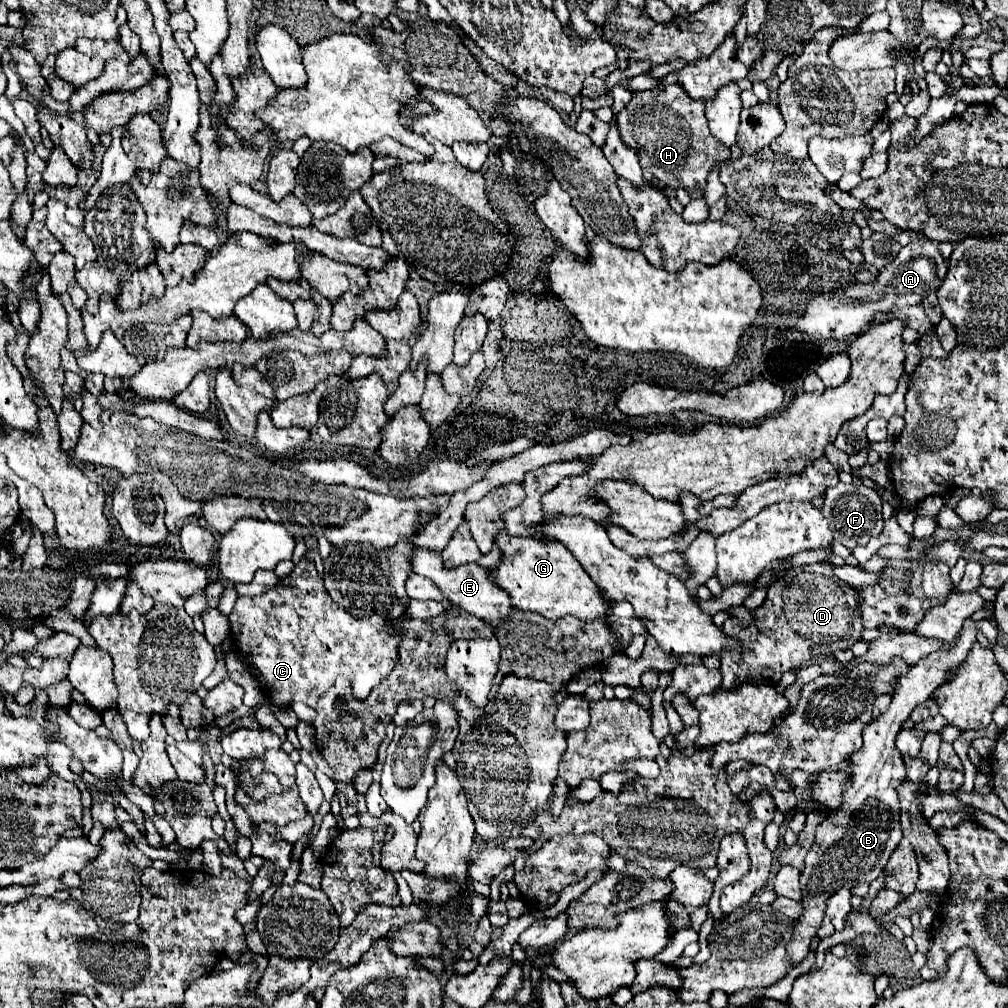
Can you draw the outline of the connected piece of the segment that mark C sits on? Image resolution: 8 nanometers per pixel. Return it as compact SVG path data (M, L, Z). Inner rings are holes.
M302 556L294 570L276 584L274 592L254 598L238 596L228 620L238 654L260 672L262 678L258 680L264 688L268 688L270 694L276 694L270 696L270 702L274 702L276 706L304 702L310 708L314 708L316 700L328 688L334 686L334 678L340 674L352 680L356 698L364 700L370 694L370 690L390 674L394 662L398 660L398 638L396 634L386 632L392 620L382 620L380 616L356 618L342 610L338 604L334 604L322 584L322 578L316 572L316 566L308 556Z

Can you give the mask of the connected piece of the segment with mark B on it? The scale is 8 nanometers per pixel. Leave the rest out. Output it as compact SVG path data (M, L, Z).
M966 620L958 642L948 652L936 652L914 664L908 674L898 678L888 710L864 728L864 746L862 750L850 756L848 772L852 774L852 780L844 790L844 802L836 810L836 814L828 816L824 822L818 824L816 840L806 854L806 868L802 870L800 876L804 916L800 918L792 942L788 946L788 956L794 964L800 964L808 956L810 940L816 936L822 924L826 900L840 888L854 888L858 884L870 884L872 880L876 880L884 870L892 850L902 840L902 828L898 822L900 804L896 786L902 780L906 780L906 768L894 744L896 734L900 732L900 724L910 716L910 712L920 702L930 698L938 686L944 684L946 674L952 668L964 662L972 644L976 642L976 632L978 632L976 624L972 620Z

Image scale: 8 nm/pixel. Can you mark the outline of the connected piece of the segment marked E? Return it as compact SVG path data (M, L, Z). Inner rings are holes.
M414 548L412 568L414 568L416 574L430 578L454 606L458 606L458 608L470 612L472 616L488 622L492 628L498 628L498 624L502 620L506 620L506 616L510 616L510 612L514 610L512 604L510 604L510 594L506 594L506 590L498 588L490 580L490 570L488 568L482 568L478 564L462 564L458 568L446 570L444 564L442 564L442 556L436 554L436 552L428 552L424 548Z

